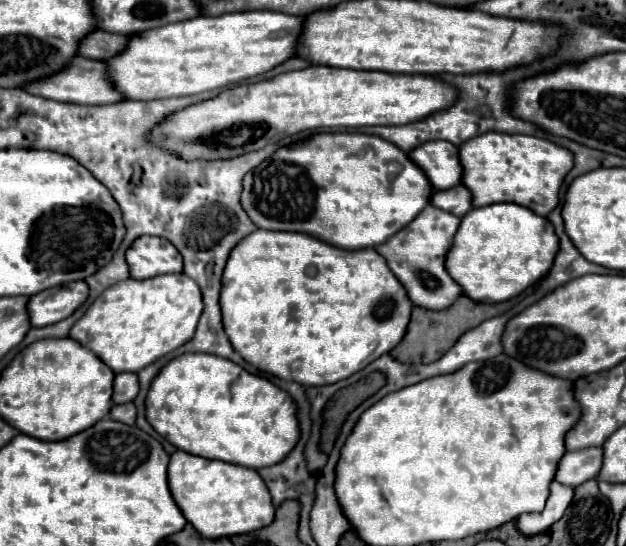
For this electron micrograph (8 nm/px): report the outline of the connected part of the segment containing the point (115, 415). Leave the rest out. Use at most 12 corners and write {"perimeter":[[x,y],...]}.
{"perimeter":[[132,403],[112,405],[108,417],[134,425],[136,407]]}

